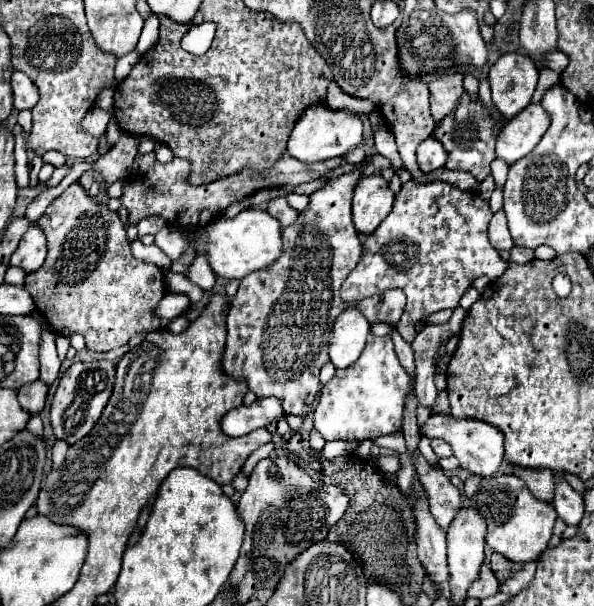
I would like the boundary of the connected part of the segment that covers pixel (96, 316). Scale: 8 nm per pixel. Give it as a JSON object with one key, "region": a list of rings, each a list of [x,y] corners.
{"region":[[[80,180],[52,200],[34,224],[46,234],[48,256],[38,272],[26,276],[24,288],[32,294],[52,332],[80,334],[90,350],[108,352],[126,346],[132,336],[160,326],[152,308],[166,292],[164,272],[156,264],[132,256],[130,240],[120,238],[118,212],[92,200]]]}

